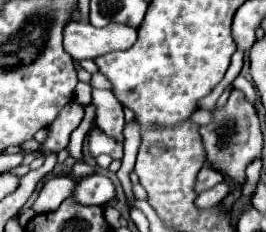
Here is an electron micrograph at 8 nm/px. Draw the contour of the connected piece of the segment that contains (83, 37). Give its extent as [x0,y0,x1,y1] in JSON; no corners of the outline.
[64,21,136,61]

